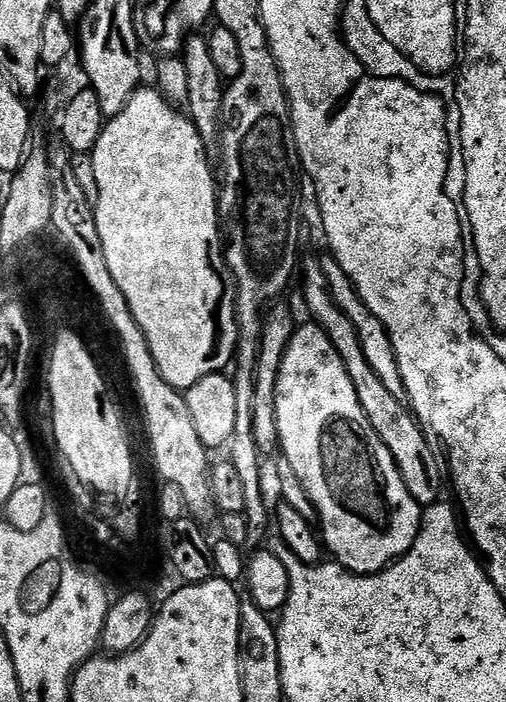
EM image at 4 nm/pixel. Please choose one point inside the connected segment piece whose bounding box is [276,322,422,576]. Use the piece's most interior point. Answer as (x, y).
(369, 519)

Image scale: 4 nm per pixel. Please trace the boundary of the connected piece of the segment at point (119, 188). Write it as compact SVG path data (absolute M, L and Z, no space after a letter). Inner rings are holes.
M139 87L126 102L126 106L117 116L105 123L102 134L91 153L94 162L95 177L98 180L98 202L95 209L98 226L98 238L102 238L102 250L106 254L106 266L110 266L110 275L118 282L118 290L126 298L140 329L146 334L146 342L154 354L154 362L166 378L166 382L175 388L186 390L202 378L215 372L224 372L233 363L236 354L236 342L240 339L240 327L236 325L236 286L228 264L224 260L222 243L222 225L218 207L218 180L212 177L212 168L208 165L209 153L195 124L177 105L172 104L155 87Z

